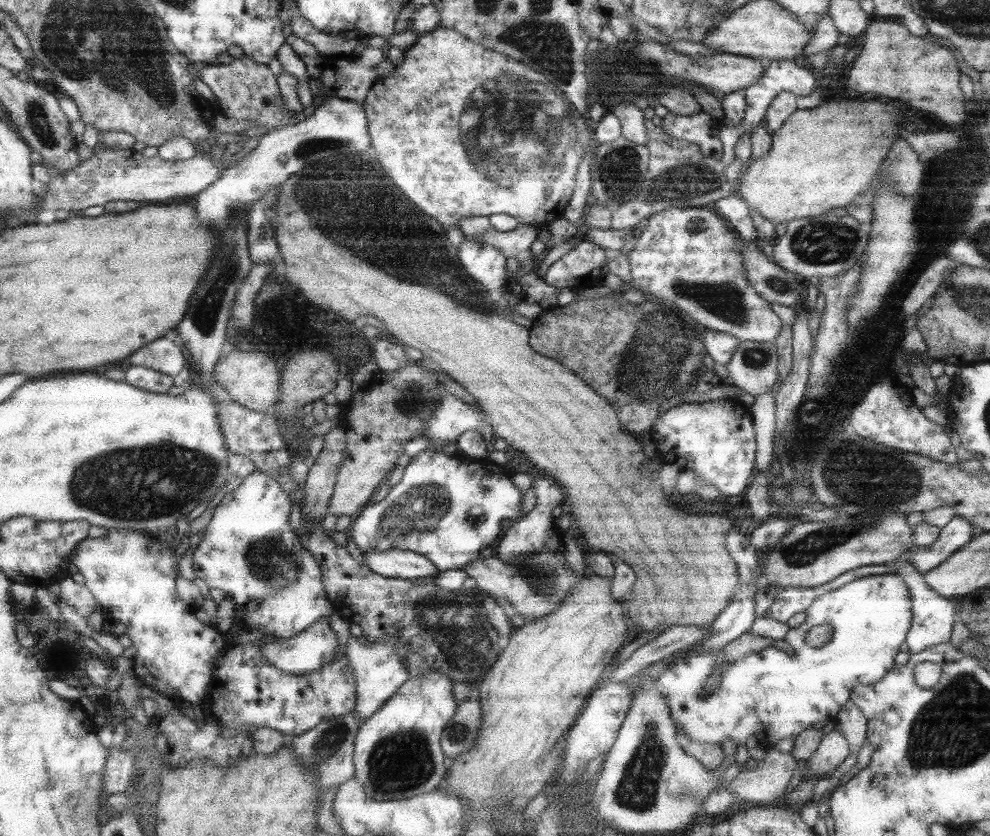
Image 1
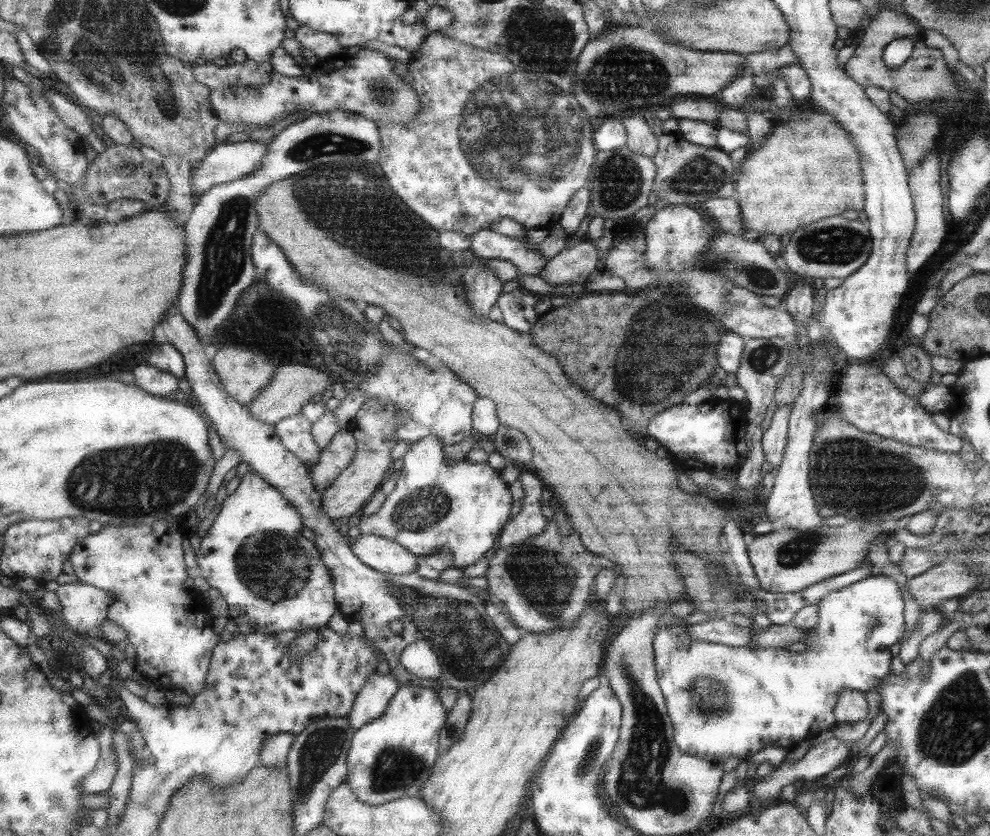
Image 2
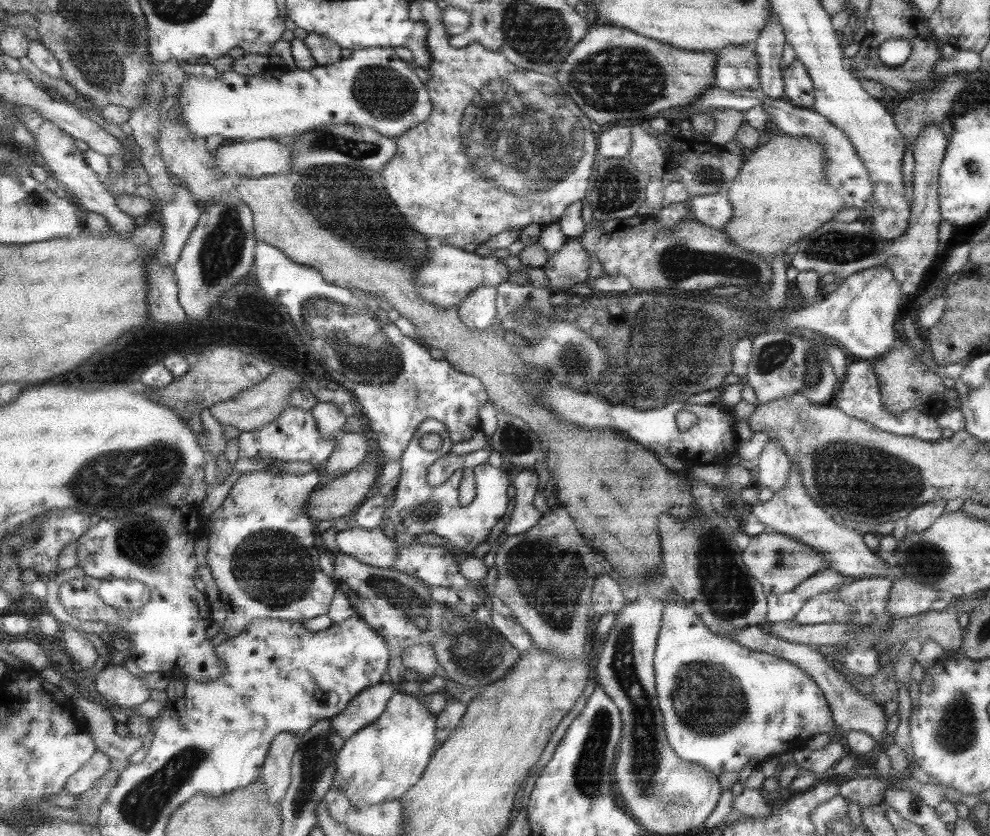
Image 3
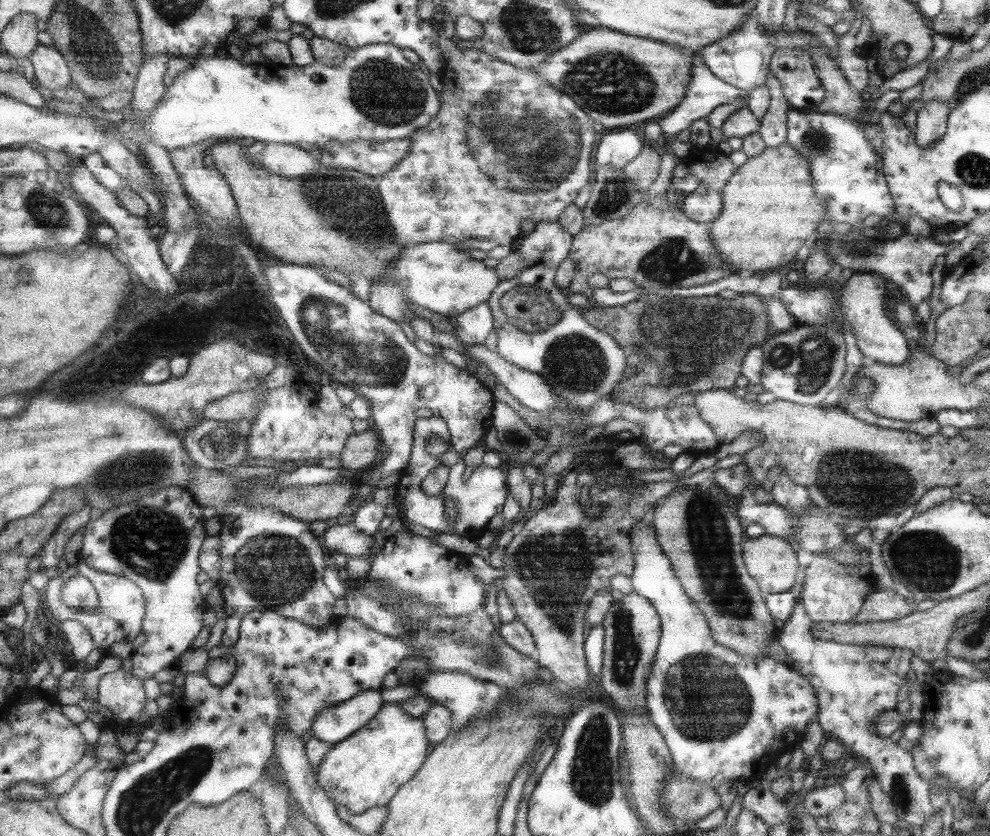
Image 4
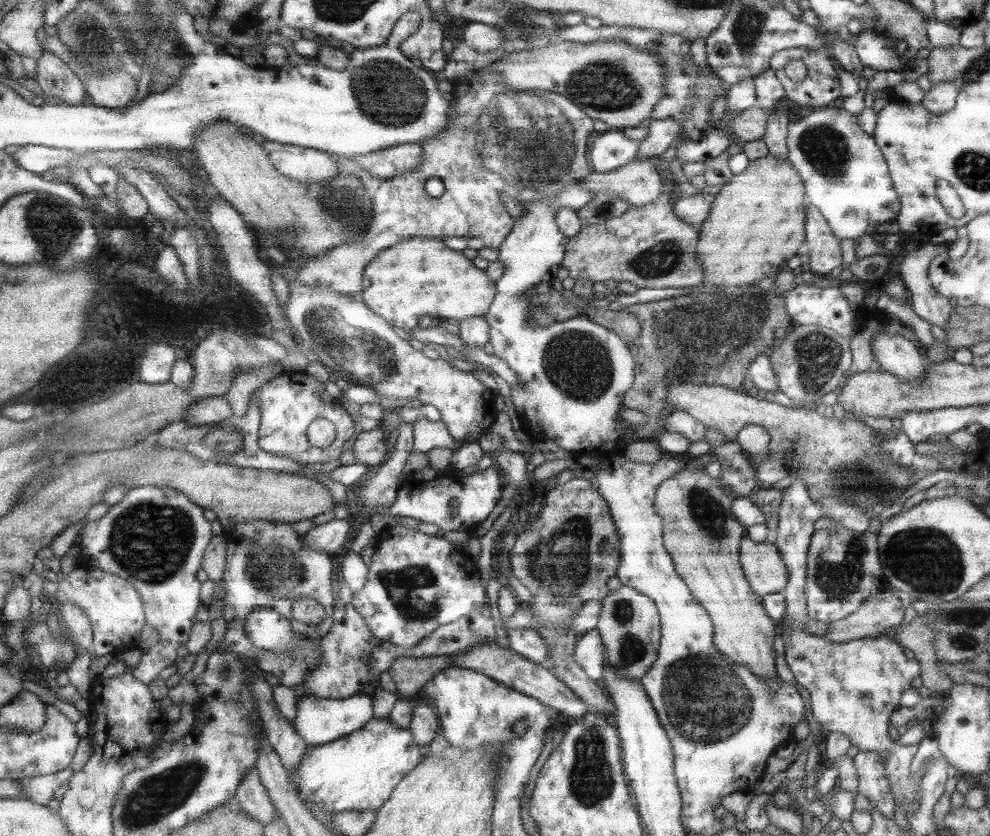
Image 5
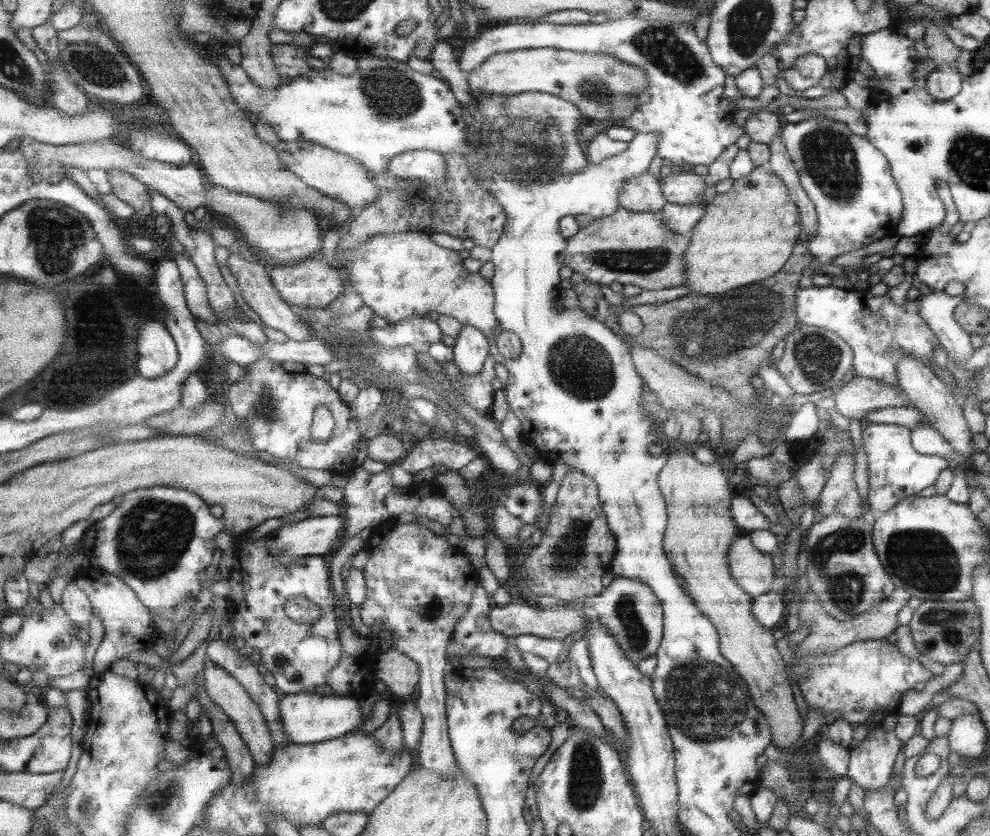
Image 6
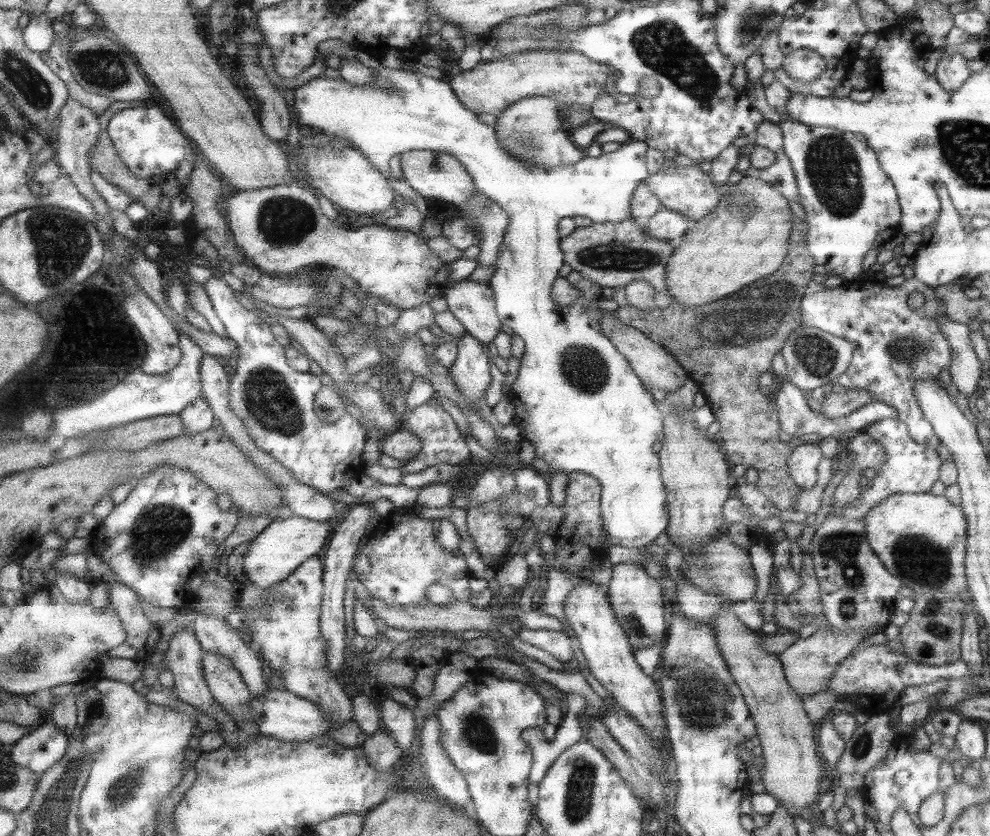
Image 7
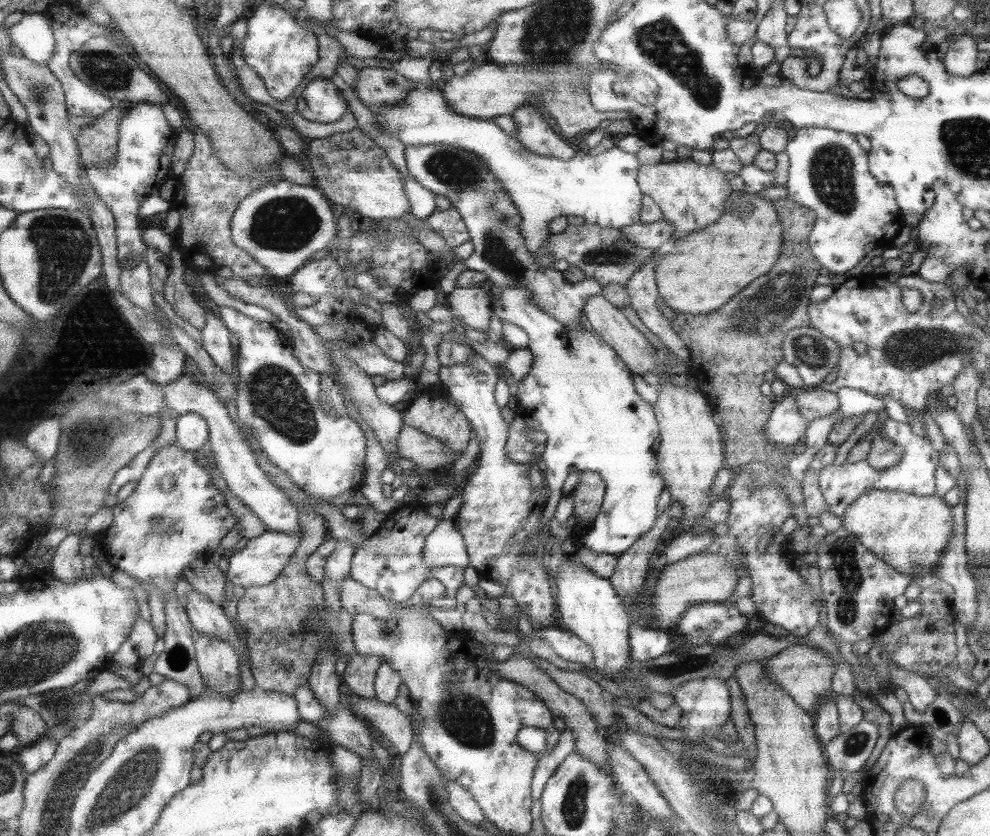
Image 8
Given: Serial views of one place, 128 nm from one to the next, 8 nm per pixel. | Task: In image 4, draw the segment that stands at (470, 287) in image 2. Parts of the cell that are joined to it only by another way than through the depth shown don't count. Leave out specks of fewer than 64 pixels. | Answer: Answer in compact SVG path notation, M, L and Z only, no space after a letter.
M486 300L456 317L457 334L469 345L482 345L492 330L492 314Z

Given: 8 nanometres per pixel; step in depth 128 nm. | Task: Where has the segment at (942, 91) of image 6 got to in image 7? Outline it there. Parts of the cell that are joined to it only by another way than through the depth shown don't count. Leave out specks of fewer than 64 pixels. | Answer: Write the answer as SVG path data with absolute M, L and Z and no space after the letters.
M959 53L941 57L935 66L934 77L945 92L957 90L970 75L965 59Z

